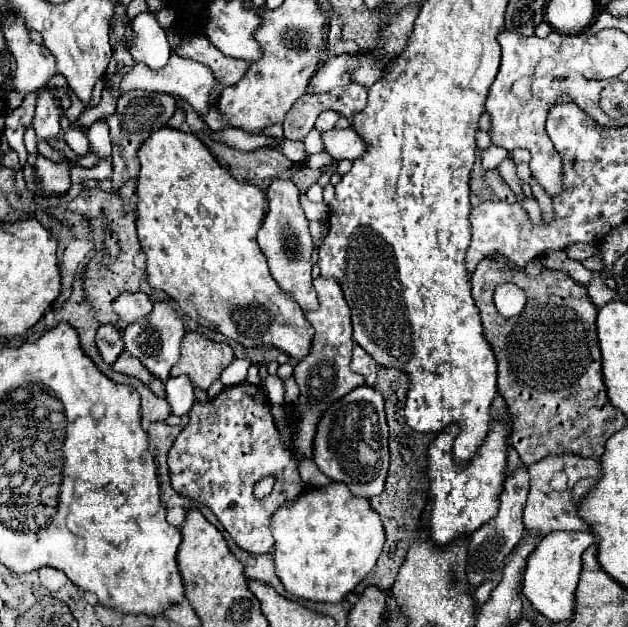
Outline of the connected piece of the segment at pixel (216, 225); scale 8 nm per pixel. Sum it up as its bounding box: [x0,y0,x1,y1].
[136,126,314,362]

